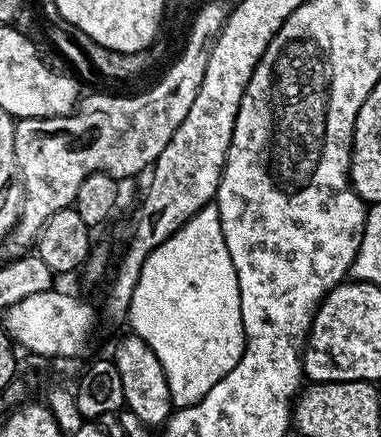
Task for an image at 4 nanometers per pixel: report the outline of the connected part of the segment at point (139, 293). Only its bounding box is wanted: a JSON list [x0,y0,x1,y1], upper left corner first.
[128,202,246,409]

